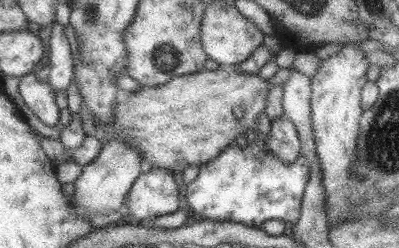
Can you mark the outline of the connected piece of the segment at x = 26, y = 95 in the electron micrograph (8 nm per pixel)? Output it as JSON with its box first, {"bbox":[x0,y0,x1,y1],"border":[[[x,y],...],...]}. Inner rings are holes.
{"bbox":[20,69,59,127],"border":[[[35,69],[21,78],[20,95],[44,125],[52,127],[58,124],[59,109],[54,99],[55,92],[50,89],[48,81],[38,80],[36,72]]]}

